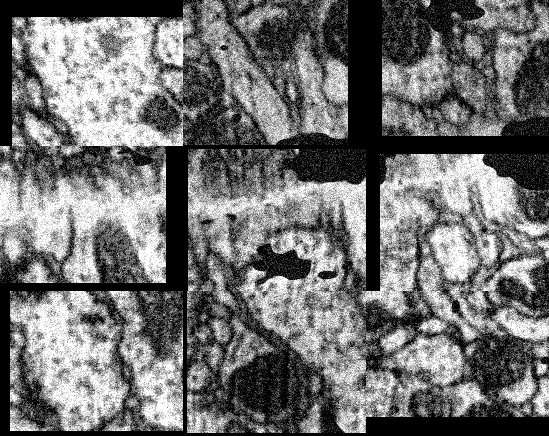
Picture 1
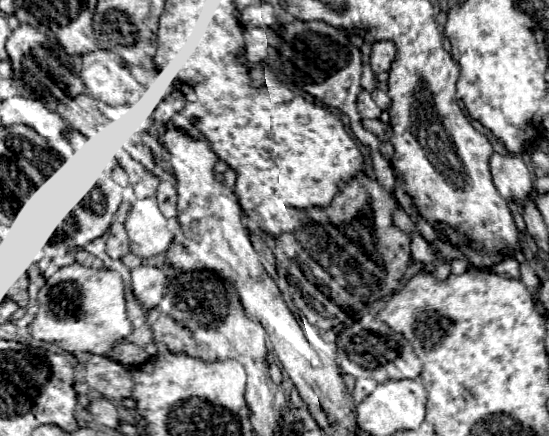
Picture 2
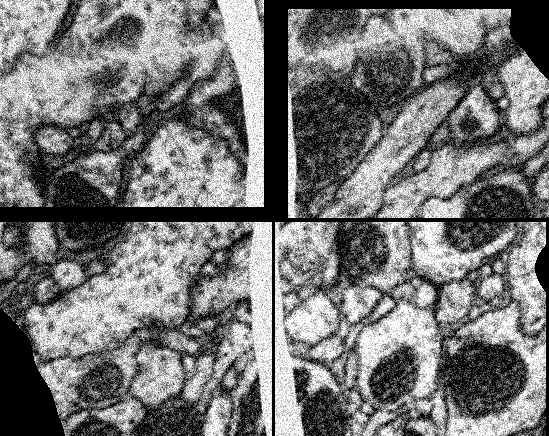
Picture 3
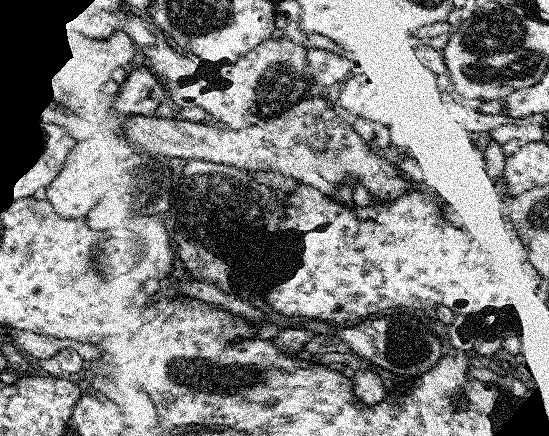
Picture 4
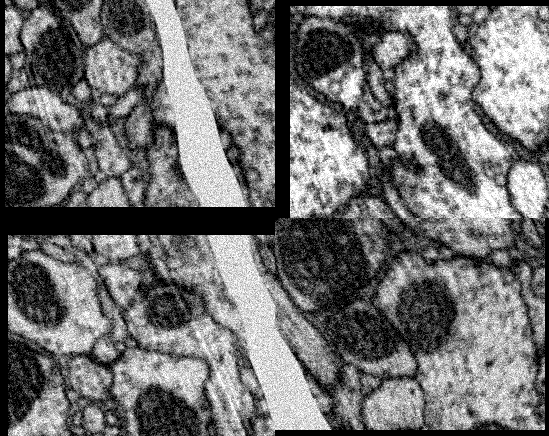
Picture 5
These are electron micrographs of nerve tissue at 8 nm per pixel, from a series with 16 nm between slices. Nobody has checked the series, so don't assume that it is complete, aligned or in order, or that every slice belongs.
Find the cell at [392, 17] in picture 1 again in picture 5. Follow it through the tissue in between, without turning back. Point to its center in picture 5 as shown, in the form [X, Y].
[162, 397]

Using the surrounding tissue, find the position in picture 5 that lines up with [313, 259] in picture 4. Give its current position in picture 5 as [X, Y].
[303, 178]

